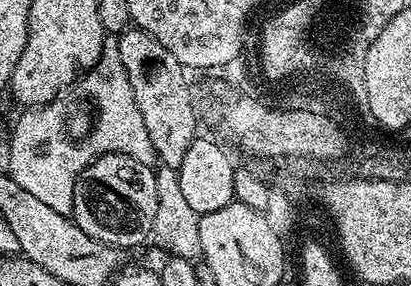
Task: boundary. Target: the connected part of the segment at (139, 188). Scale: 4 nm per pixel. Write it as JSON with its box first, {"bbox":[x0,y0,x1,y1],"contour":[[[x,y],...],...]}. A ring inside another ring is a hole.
{"bbox":[72,153,157,251],"contour":[[[103,153],[78,177],[72,219],[84,235],[113,245],[119,251],[127,251],[150,237],[152,219],[156,219],[157,178],[151,166],[128,155]]]}

